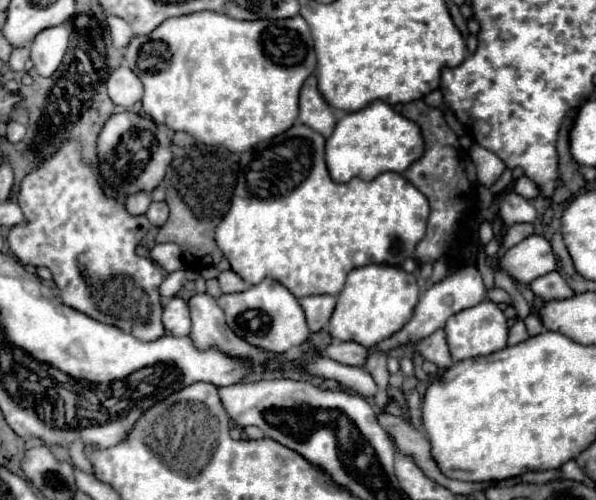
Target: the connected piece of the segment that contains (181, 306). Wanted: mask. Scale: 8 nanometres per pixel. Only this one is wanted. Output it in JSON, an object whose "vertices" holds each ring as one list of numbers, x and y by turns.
{"vertices":[[173,296,163,308,163,326,173,336,189,336,191,318,189,304,181,296]]}

